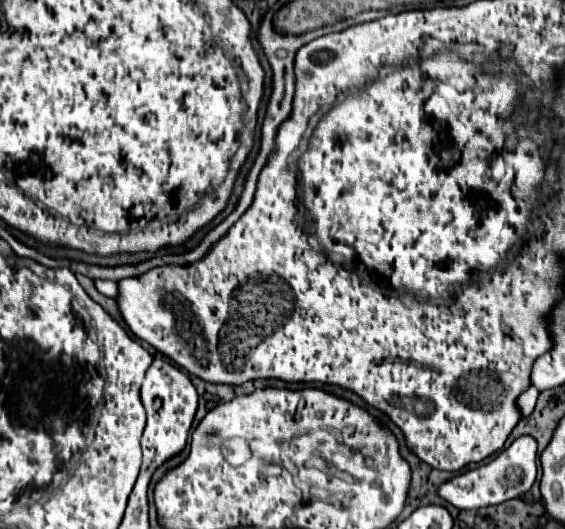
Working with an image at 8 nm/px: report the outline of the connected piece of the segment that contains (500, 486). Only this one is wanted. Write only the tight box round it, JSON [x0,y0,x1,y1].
[439,436,537,510]

